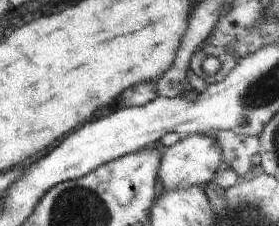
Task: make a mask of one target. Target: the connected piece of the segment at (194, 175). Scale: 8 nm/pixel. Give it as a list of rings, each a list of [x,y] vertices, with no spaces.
[[[186,135],[175,145],[163,148],[156,181],[162,183],[163,192],[204,186],[214,179],[216,171],[223,165],[221,159],[221,147],[211,135]]]

